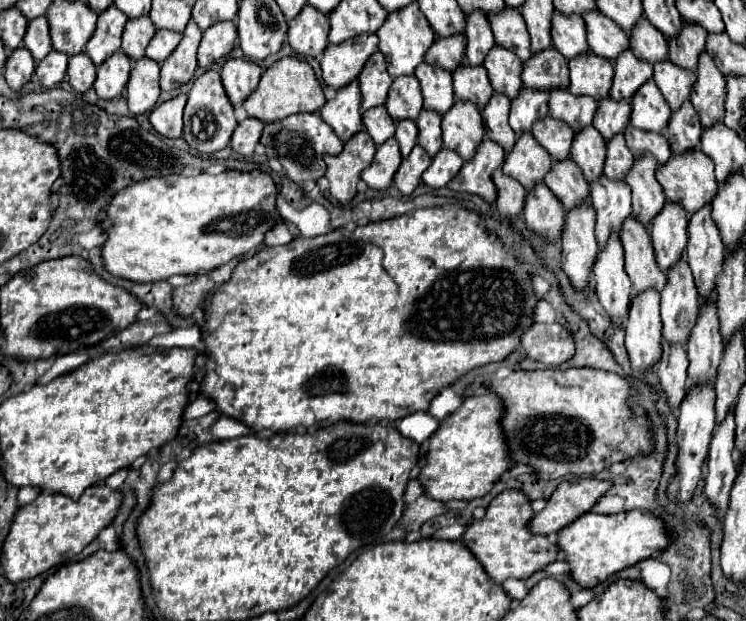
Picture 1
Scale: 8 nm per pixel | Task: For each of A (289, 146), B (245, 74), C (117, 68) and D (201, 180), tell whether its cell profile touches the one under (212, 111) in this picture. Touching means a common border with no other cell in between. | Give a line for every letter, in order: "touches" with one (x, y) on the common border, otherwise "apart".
A: apart
B: touches (224, 90)
C: apart
D: apart

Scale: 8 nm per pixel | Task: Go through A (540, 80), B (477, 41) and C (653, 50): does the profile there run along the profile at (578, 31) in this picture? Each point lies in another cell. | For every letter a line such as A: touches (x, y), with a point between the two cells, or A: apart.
A: touches (560, 53)
B: apart
C: apart

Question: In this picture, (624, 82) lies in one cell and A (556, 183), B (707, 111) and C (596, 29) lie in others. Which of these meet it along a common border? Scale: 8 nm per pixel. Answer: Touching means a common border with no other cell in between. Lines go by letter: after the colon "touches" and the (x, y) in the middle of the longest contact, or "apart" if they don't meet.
A: apart
B: apart
C: touches (621, 54)

